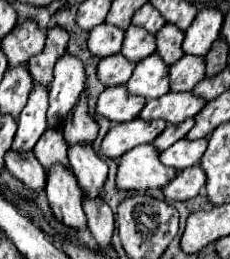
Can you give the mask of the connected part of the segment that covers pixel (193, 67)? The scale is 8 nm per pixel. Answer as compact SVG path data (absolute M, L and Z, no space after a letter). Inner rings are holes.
M184 55L170 67L170 89L192 91L194 85L200 83L204 77L204 57Z

